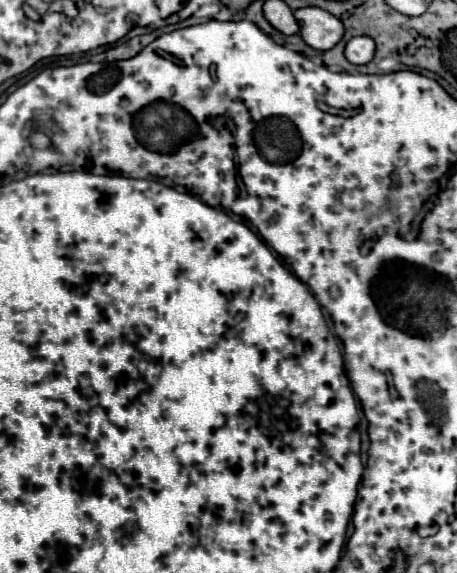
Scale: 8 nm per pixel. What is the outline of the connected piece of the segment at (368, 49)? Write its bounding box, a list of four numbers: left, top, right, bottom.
[346,36,376,64]

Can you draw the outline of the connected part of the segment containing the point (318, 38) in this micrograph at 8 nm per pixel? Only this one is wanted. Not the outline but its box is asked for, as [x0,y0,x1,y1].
[294,8,344,50]

